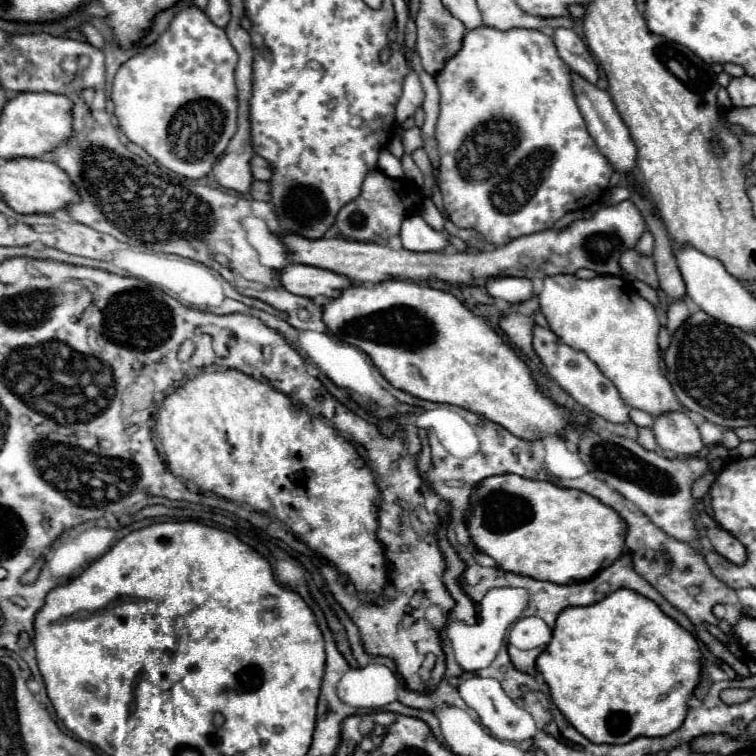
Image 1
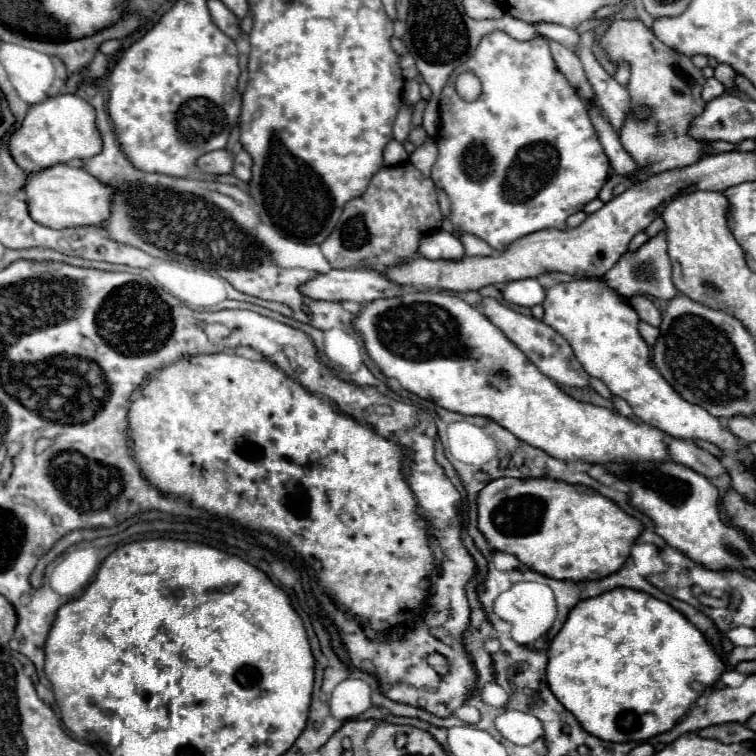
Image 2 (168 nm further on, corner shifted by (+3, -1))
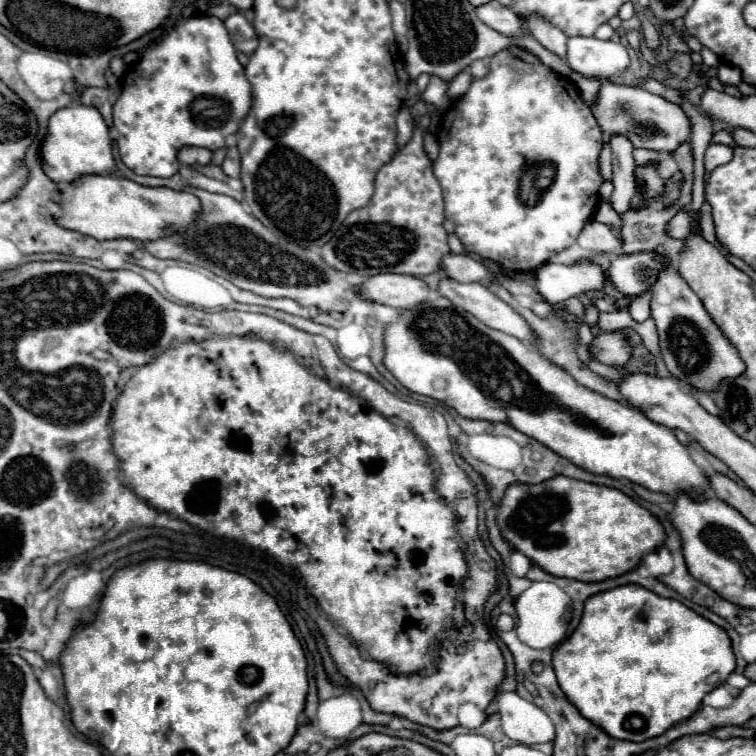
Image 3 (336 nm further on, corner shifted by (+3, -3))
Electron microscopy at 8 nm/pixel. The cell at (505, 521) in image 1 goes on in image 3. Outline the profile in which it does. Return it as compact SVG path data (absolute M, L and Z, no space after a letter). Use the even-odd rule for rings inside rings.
M554 476L540 484L512 484L506 488L498 512L496 526L502 538L518 552L526 554L532 564L558 578L574 578L582 582L600 582L622 576L640 564L642 556L656 550L664 542L664 528L646 508L616 488L588 484L568 476Z

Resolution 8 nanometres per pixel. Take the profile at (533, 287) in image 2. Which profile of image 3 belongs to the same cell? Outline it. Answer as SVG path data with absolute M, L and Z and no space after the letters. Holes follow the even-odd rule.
M546 262L536 270L534 288L548 304L560 304L572 296L600 290L604 282L606 276L594 262L578 262L572 266Z

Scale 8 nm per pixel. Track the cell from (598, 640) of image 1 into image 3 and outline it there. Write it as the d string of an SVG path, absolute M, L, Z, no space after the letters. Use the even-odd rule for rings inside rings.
M628 584L588 598L578 628L560 642L552 654L552 668L568 702L608 736L630 742L644 742L660 736L676 722L690 718L700 708L702 698L712 688L726 682L734 666L736 660L730 648L730 638L720 626L698 616L678 600L660 598L638 584ZM640 632L648 632L648 638L644 640L650 640L650 632L654 632L652 640L660 642L636 644L636 634Z

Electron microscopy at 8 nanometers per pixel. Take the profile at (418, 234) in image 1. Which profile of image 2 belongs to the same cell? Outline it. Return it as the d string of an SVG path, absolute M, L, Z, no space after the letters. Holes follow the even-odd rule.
M434 230L426 234L420 240L420 254L428 260L452 260L452 262L466 256L462 242L446 230Z

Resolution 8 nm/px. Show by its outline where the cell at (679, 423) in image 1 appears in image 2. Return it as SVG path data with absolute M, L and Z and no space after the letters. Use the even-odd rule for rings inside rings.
M670 440L668 446L670 446L670 456L672 456L674 462L692 468L698 474L704 474L708 480L726 474L726 468L722 466L722 462L716 456L712 456L710 452L694 446L692 442Z

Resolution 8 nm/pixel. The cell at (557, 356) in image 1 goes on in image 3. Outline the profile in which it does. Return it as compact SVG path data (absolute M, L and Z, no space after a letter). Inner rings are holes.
M446 278L440 282L438 294L450 298L466 312L472 312L488 328L510 334L526 344L534 344L538 338L536 332L528 326L528 322L512 306L508 306L482 284L462 284L452 278Z

